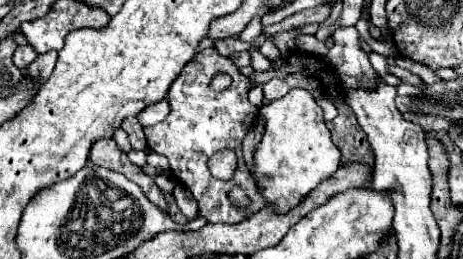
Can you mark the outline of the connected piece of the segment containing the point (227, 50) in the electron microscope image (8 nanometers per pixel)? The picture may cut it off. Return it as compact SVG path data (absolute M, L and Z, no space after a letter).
M233 37L233 39L223 39L223 41L219 41L215 47L217 47L217 51L219 51L221 55L231 55L231 53L237 53L237 51L245 51L245 49L249 49L247 43L239 41L237 37Z

